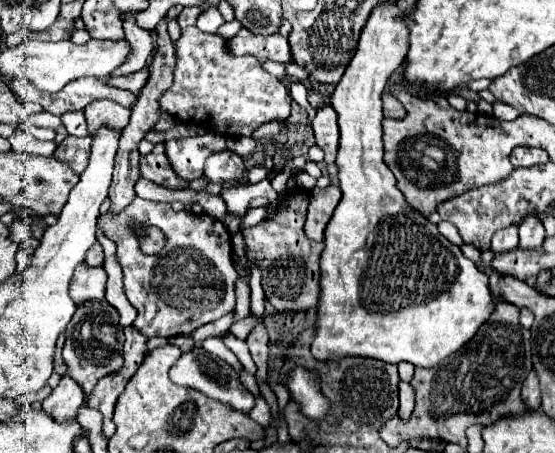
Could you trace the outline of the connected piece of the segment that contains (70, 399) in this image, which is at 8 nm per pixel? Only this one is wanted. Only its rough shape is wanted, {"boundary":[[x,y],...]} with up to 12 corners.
{"boundary":[[64,376],[42,408],[56,420],[74,418],[82,388]]}

